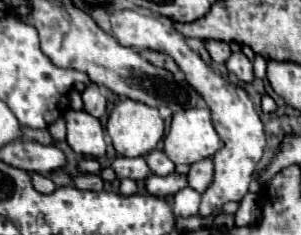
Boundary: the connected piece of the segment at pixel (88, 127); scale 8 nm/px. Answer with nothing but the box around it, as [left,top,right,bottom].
[65,109,105,157]

